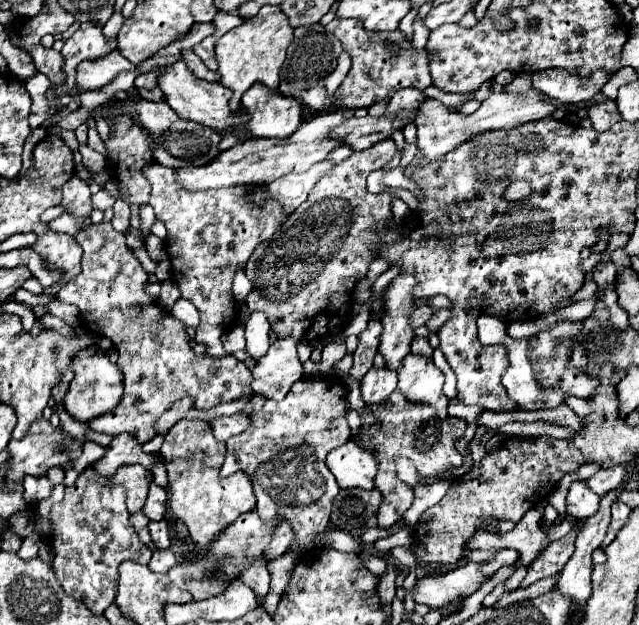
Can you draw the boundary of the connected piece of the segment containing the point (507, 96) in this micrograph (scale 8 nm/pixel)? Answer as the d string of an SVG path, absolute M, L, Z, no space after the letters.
M529 89L525 93L491 93L483 101L483 105L471 115L453 113L441 101L425 99L421 103L421 115L417 115L417 119L415 119L417 147L429 159L443 157L457 145L471 139L473 135L479 135L485 131L495 131L495 129L513 129L513 127L529 123L529 121L539 121L543 117L551 117L555 111L557 111L557 105L543 101L543 97L535 89Z

